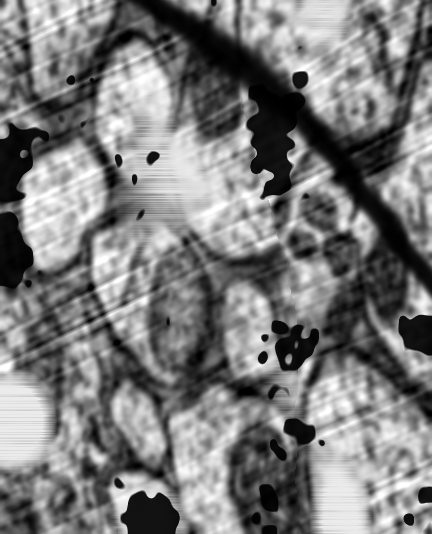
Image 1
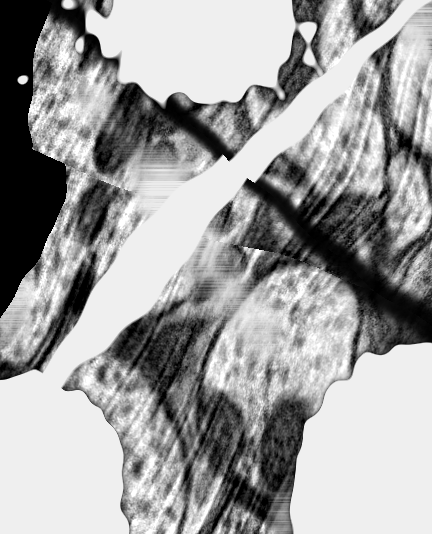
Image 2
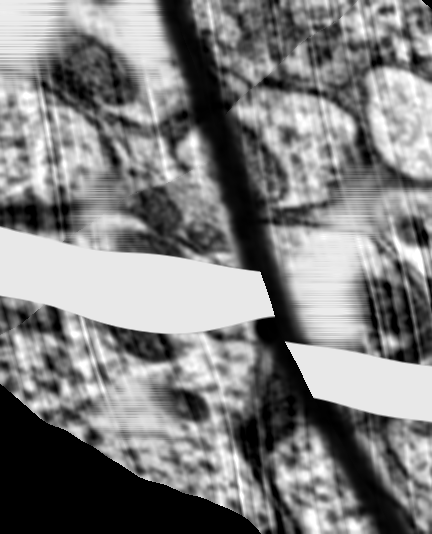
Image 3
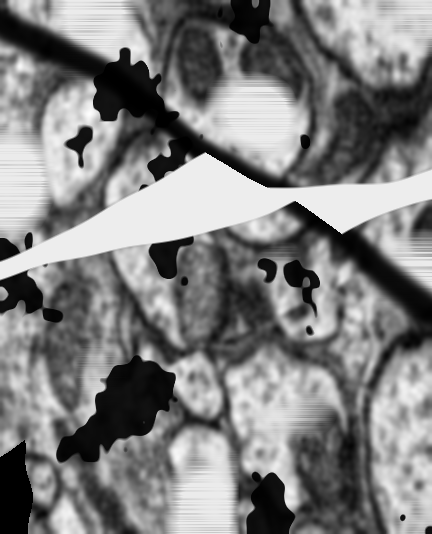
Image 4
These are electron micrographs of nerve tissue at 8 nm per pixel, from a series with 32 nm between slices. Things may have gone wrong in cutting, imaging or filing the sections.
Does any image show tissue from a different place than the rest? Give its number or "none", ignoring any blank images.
none

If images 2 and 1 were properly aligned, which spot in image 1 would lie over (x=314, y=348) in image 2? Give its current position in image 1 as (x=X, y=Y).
(x=212, y=179)

